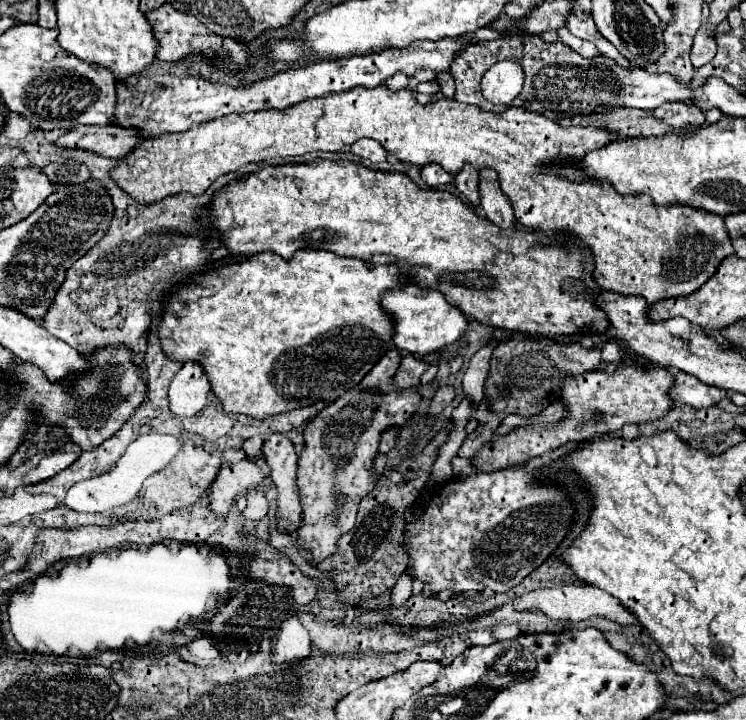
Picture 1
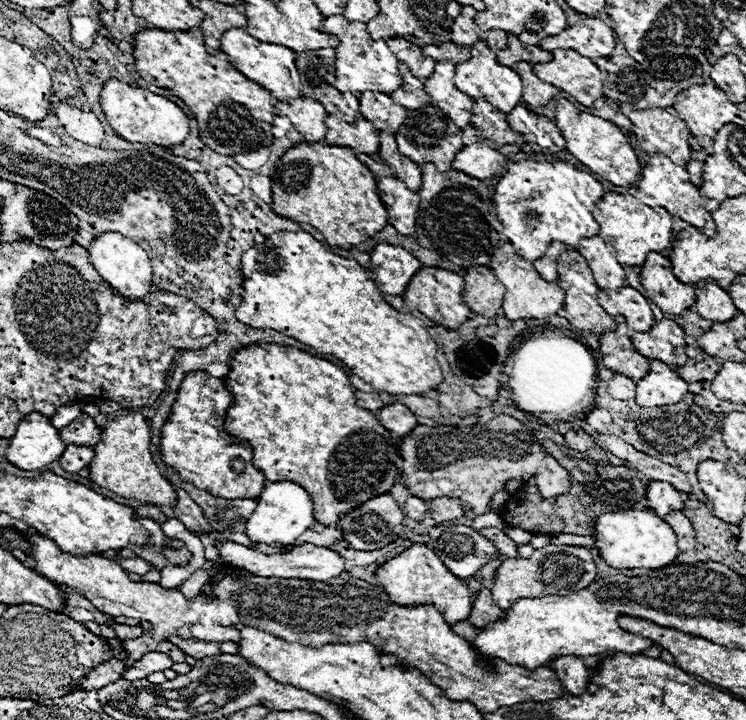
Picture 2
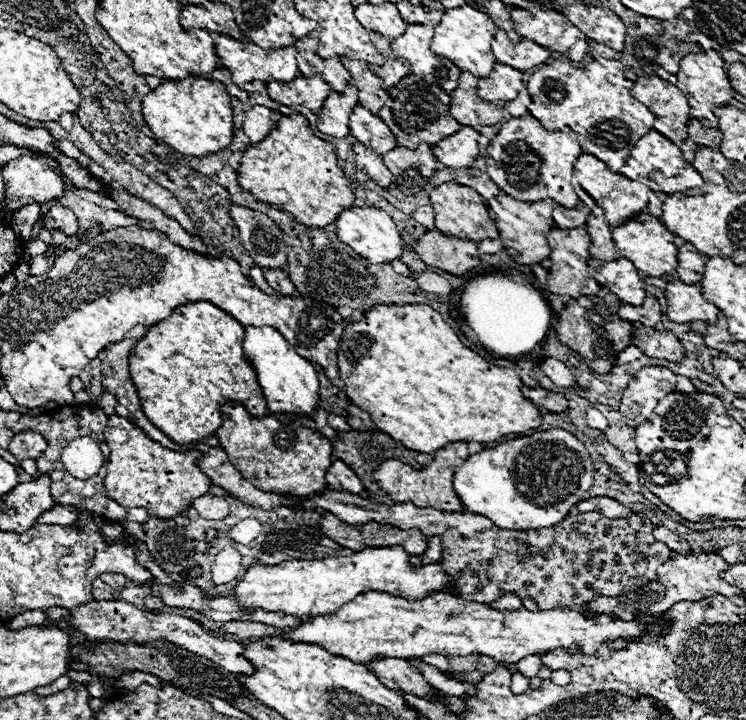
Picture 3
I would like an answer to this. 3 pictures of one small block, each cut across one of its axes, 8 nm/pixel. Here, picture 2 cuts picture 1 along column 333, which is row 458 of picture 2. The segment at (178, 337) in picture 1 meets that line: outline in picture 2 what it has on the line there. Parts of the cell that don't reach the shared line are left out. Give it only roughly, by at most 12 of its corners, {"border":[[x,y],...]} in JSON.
{"border":[[236,352],[226,432],[332,526],[392,490],[396,436],[348,374]]}

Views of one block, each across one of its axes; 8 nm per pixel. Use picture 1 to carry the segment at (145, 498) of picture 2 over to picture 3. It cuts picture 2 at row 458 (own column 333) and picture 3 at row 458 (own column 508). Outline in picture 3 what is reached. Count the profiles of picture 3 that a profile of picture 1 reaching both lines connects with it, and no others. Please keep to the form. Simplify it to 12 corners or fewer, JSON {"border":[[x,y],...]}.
{"border":[[108,416],[106,490],[170,520],[208,494],[200,450]]}

